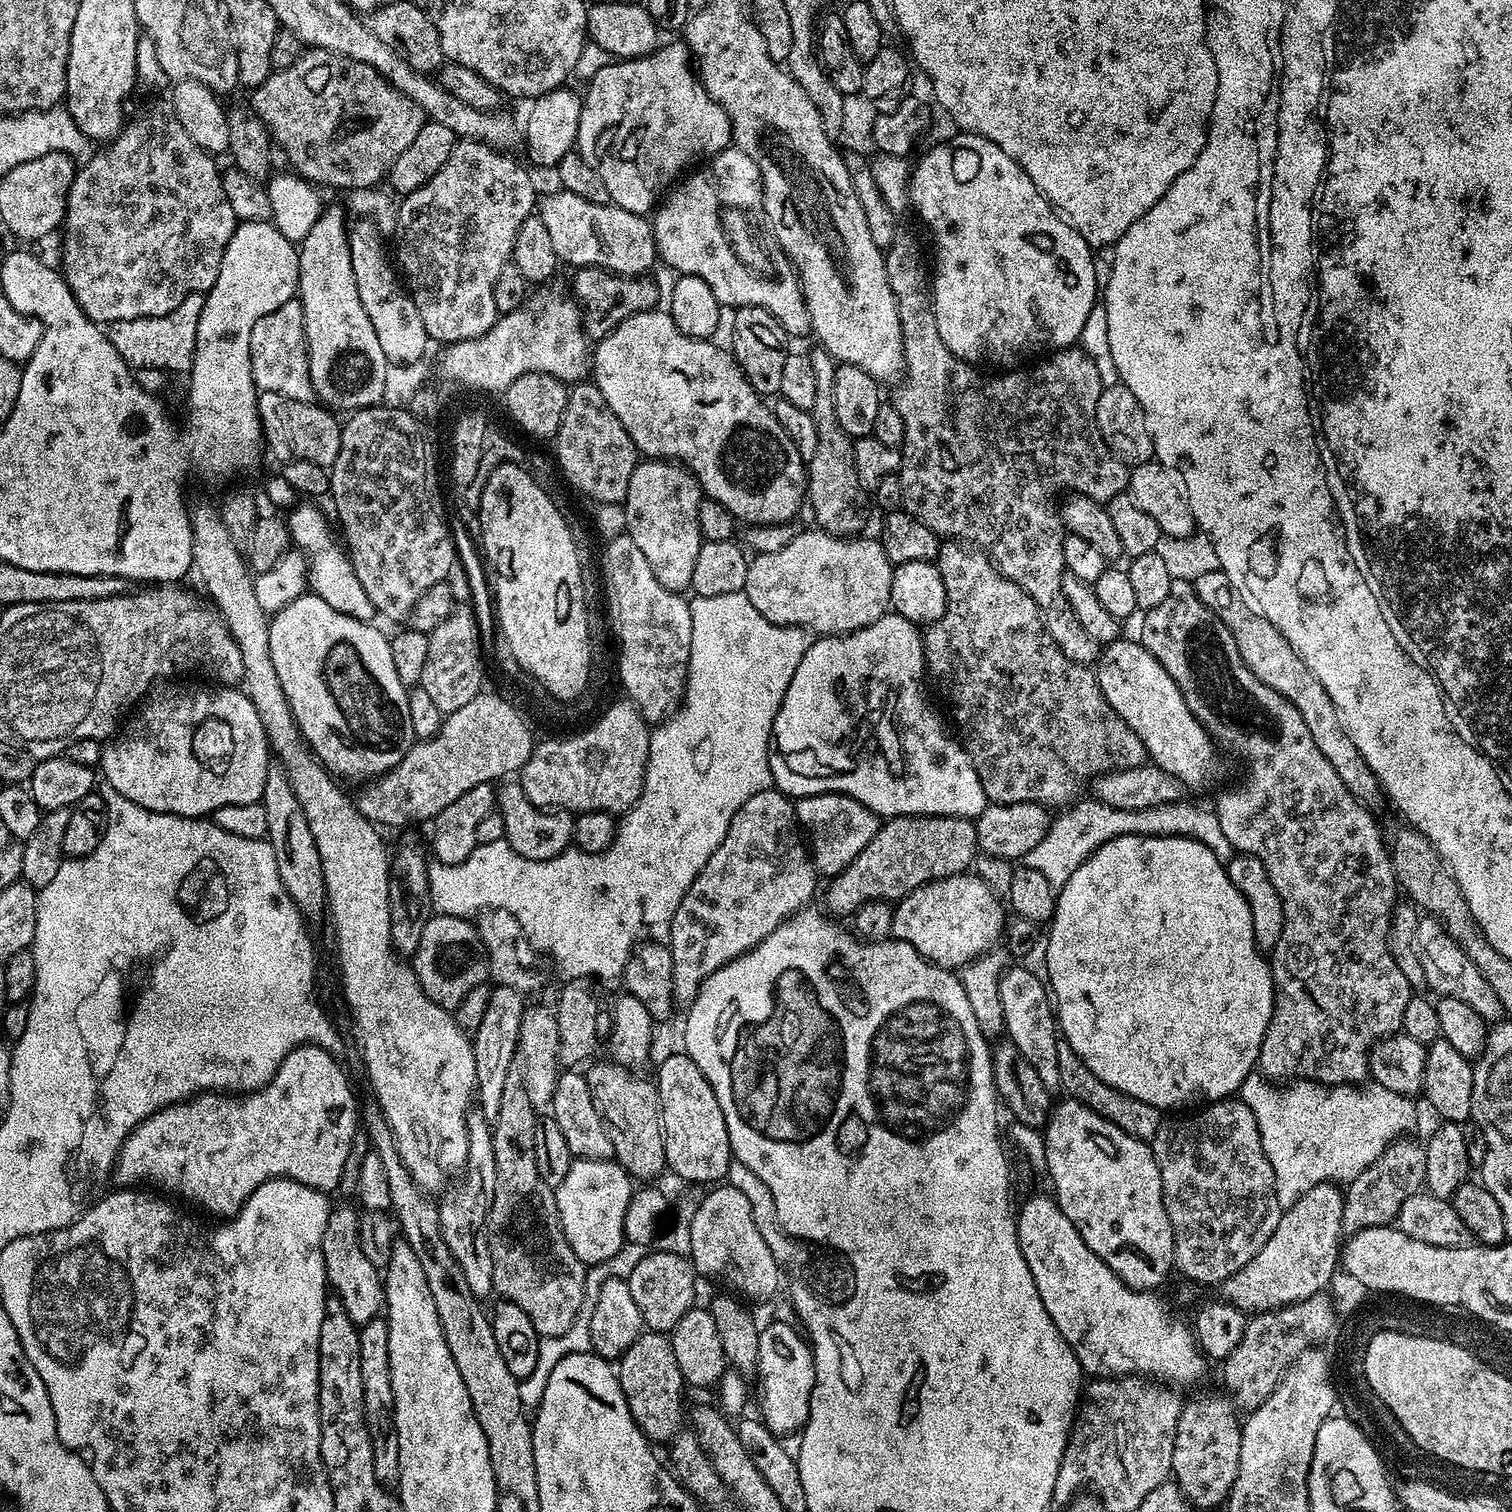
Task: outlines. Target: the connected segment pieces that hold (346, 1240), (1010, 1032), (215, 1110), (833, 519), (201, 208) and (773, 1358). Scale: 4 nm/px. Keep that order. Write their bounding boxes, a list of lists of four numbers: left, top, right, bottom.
[[322,1202,384,1325],[1000,966,1060,1090],[114,1044,358,1218],[807,354,868,538],[62,98,237,326],[756,1320,816,1437]]

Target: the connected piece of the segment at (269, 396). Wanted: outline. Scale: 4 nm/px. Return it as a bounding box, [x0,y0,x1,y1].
[257,392,341,466]

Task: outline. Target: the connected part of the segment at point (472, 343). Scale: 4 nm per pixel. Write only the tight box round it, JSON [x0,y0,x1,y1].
[438,286,592,394]

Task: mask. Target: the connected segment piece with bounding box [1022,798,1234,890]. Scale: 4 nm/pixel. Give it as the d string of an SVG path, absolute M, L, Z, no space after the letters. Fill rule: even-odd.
M1081 798L1051 821L1048 833L1038 846L1025 854L1023 863L1030 870L1038 870L1038 874L1042 874L1046 882L1058 890L1066 886L1070 874L1074 874L1086 858L1093 856L1106 842L1123 836L1188 836L1202 842L1202 846L1211 850L1219 860L1231 860L1234 850L1218 823L1215 811L1211 807L1199 808L1196 804L1185 802L1179 799L1162 806L1146 806L1146 810L1118 810L1118 806L1106 806L1095 798Z

